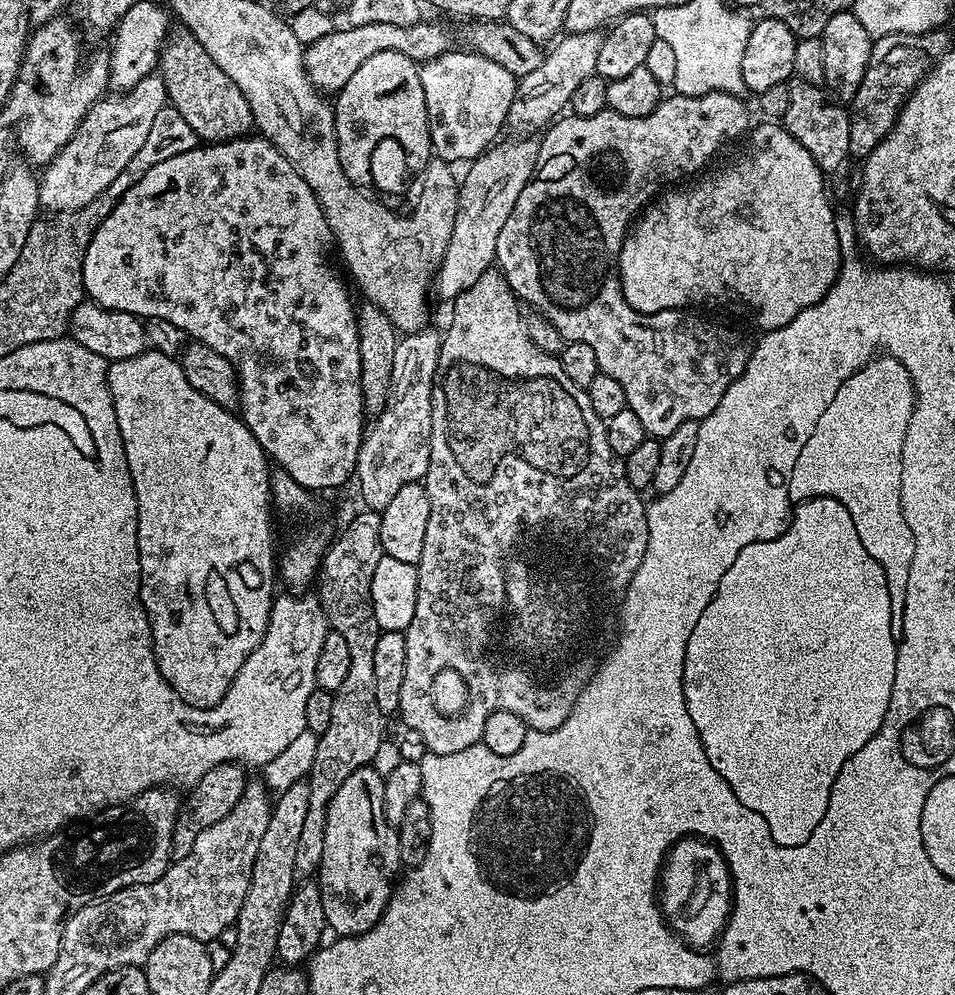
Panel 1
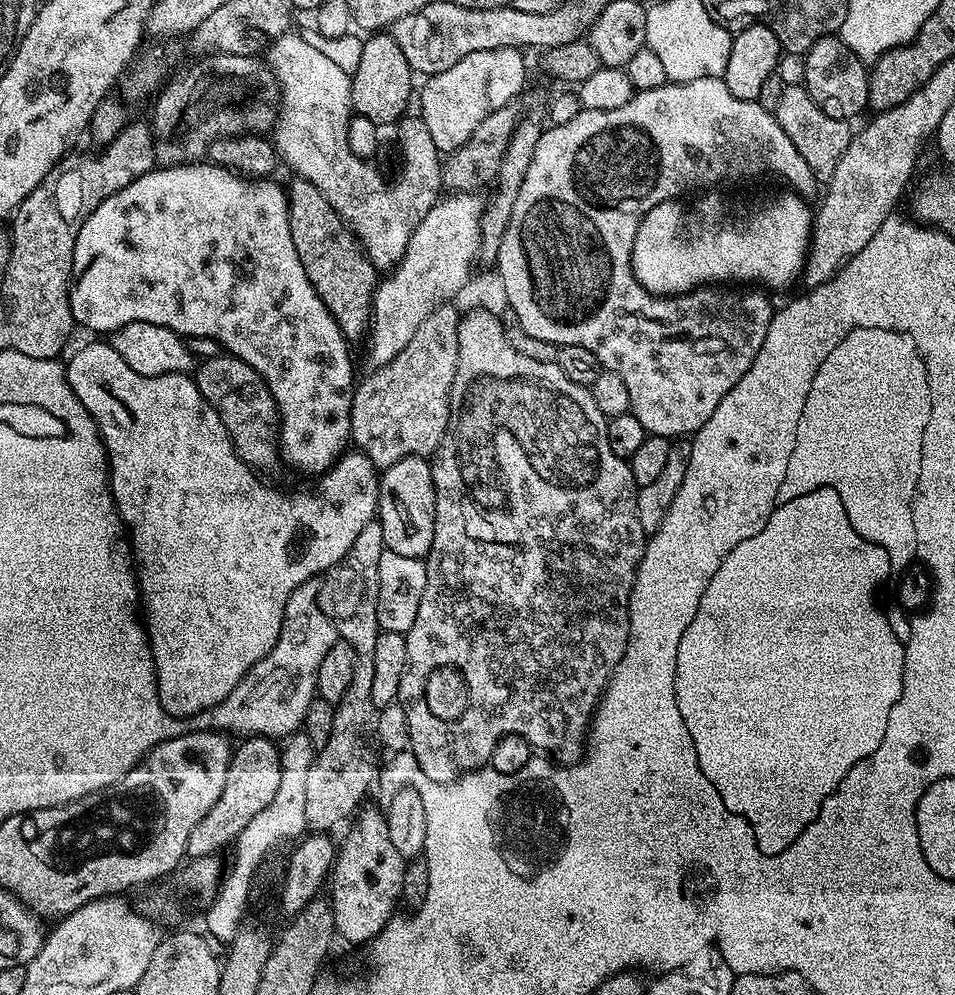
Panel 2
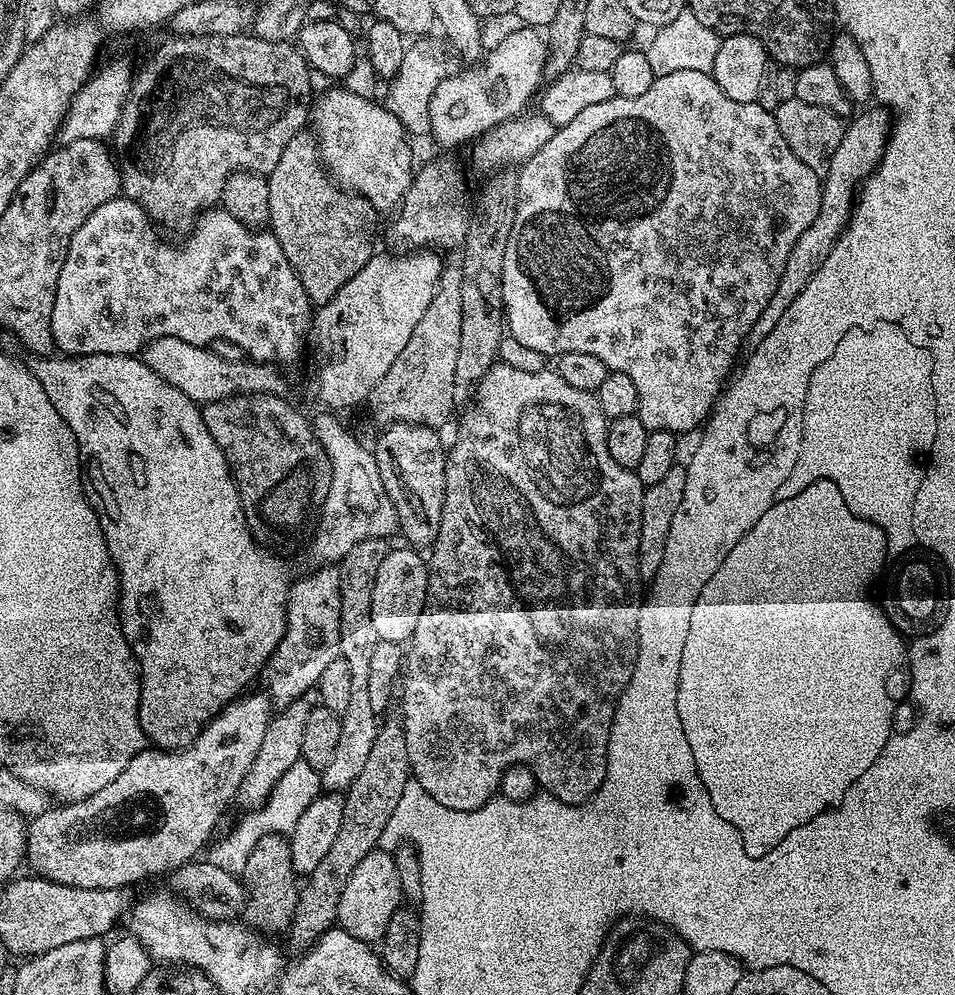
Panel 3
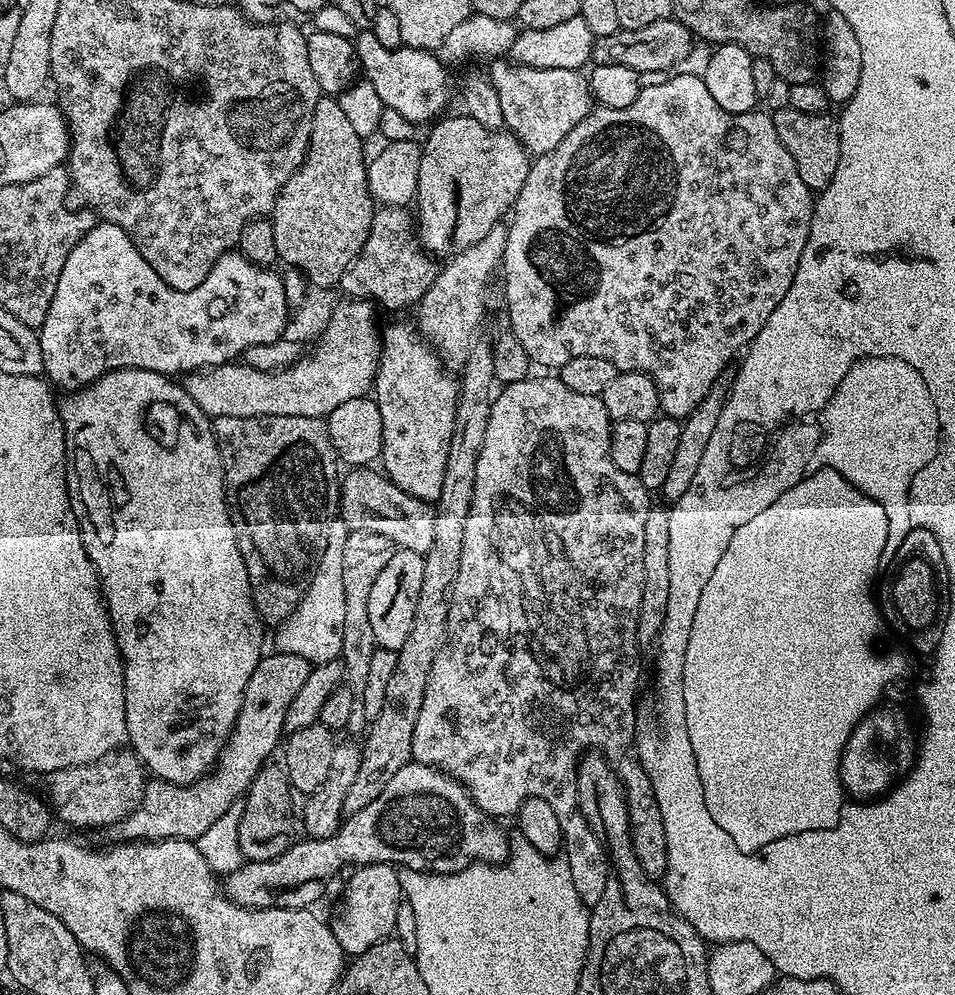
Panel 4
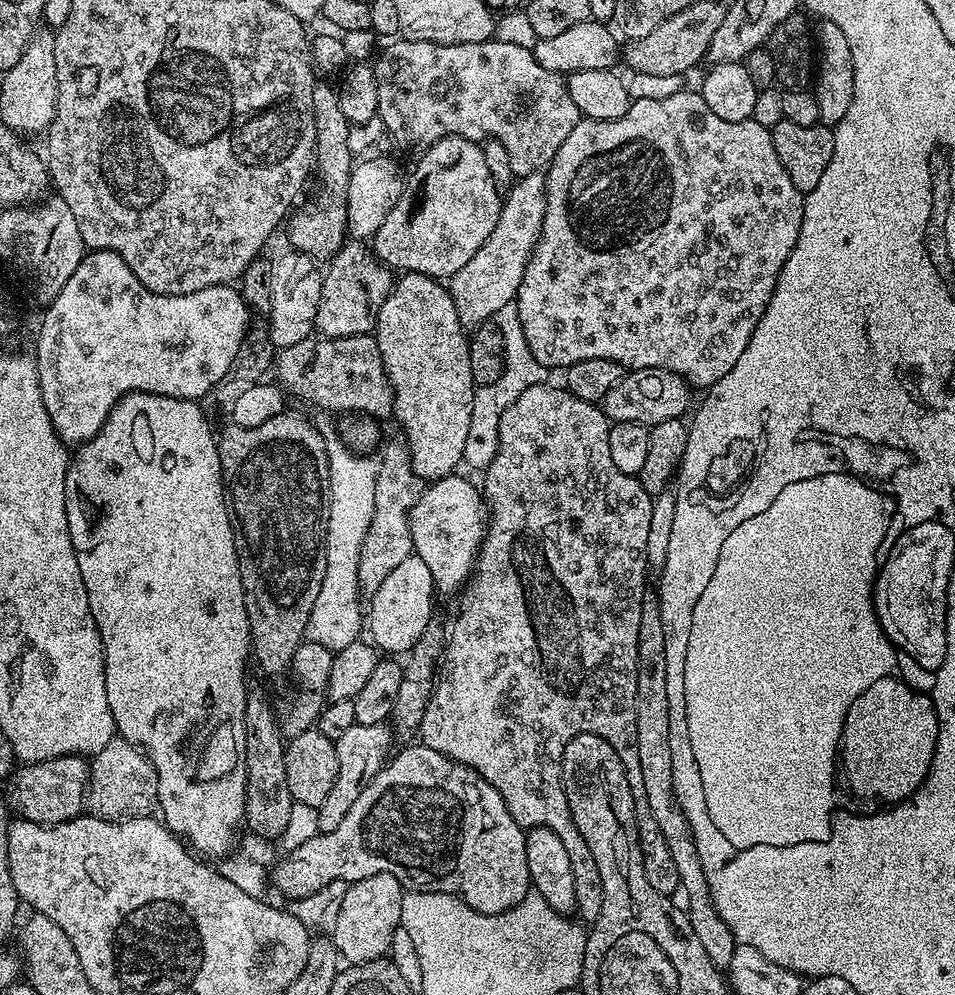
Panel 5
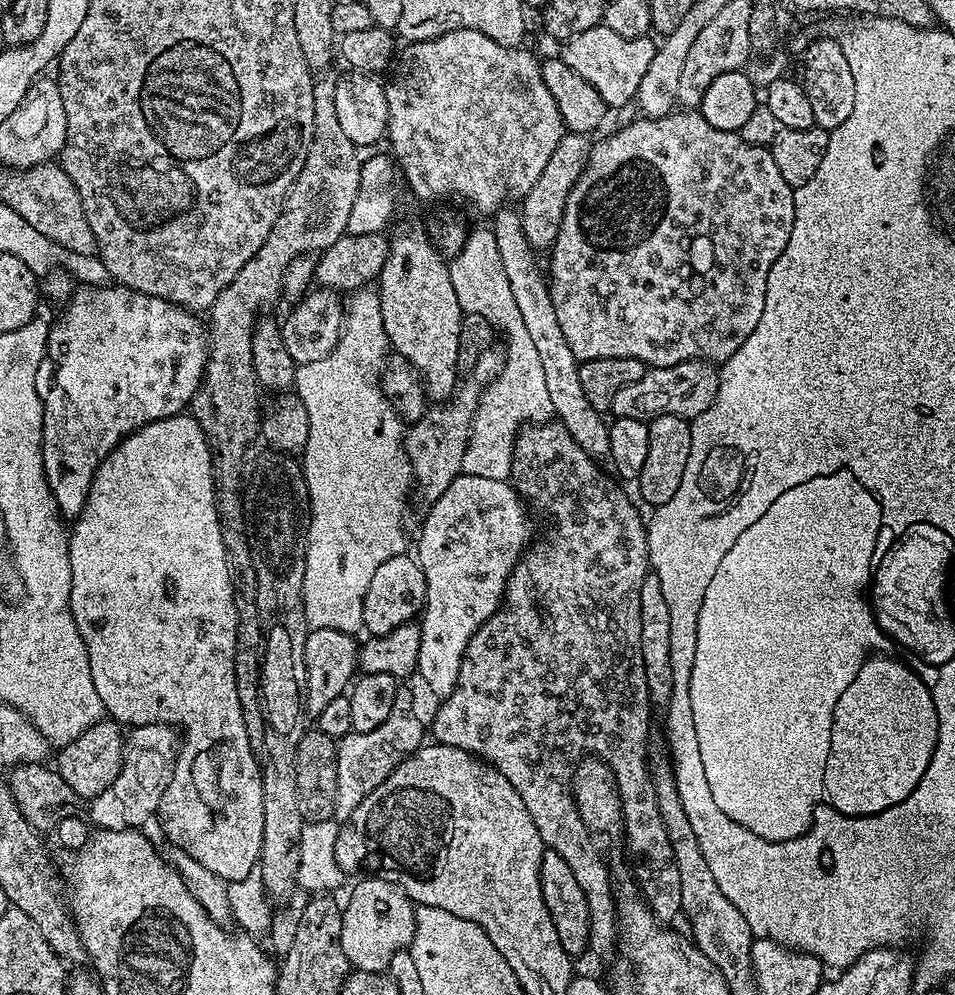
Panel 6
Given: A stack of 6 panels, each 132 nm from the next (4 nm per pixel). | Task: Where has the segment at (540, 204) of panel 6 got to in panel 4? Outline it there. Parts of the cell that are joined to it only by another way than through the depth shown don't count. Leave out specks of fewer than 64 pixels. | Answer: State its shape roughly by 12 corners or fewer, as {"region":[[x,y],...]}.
{"region":[[508,224],[437,271],[414,317],[463,369],[504,262]]}

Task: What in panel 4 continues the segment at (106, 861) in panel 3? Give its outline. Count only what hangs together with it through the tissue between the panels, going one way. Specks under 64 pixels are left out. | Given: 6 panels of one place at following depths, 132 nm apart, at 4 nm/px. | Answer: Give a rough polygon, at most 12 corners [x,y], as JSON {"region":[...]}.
{"region":[[261,655],[214,771],[153,779],[117,841],[199,841],[269,763],[313,667]]}

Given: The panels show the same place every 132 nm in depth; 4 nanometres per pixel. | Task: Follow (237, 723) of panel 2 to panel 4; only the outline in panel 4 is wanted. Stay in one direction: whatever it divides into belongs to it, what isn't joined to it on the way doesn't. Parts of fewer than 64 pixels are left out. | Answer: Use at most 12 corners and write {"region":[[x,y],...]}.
{"region":[[332,534],[276,645],[315,666],[339,657],[344,536]]}

